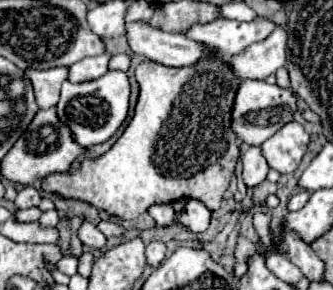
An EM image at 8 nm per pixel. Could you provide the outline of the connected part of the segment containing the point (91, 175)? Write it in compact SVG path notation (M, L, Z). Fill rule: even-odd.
M220 53L214 61L198 61L198 65L182 69L158 65L156 61L144 61L136 67L136 79L140 83L140 97L134 117L116 145L98 159L86 159L76 173L48 175L42 189L62 197L82 199L118 219L136 219L154 203L172 203L182 197L198 199L208 209L216 211L240 157L238 135L230 129L230 109L234 107L234 97L242 81L226 69L226 61Z

